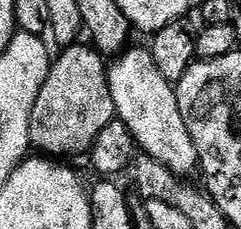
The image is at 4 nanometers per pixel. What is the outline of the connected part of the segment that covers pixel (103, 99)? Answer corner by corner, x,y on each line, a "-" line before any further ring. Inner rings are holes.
76,43
66,46
63,54
56,56
51,62
51,70
37,95
37,103
33,107
31,120
31,144
40,154
51,159
71,159
90,154
93,143
109,123
116,120
113,95
107,82
108,62
104,54
90,44

